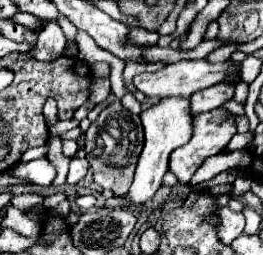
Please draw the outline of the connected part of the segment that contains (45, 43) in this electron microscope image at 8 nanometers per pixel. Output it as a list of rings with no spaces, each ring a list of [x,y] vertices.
[[[46,22],[44,30],[38,34],[38,44],[30,52],[36,60],[56,60],[64,54],[66,38],[60,34],[58,22]]]

